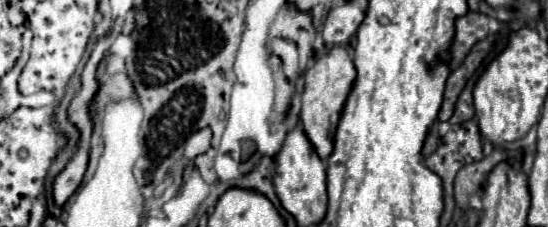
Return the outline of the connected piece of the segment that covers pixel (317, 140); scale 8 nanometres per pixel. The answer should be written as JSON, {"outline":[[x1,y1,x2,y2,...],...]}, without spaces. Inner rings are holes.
{"outline":[[345,45,331,47,327,53,317,57,313,65,303,73,303,95,301,95,303,105,301,105,299,121,321,159,327,159,329,153,333,151,335,129,353,81,355,81,355,65]]}

